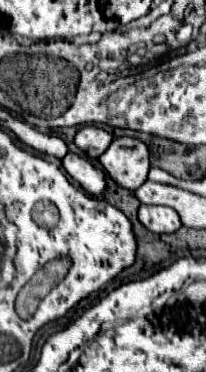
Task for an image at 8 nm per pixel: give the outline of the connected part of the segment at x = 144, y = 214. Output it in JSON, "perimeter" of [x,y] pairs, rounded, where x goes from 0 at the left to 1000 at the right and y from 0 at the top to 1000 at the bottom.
{"perimeter":[[[714,554],[675,559],[675,597],[752,629],[820,629],[879,613],[879,586],[820,554]]]}

